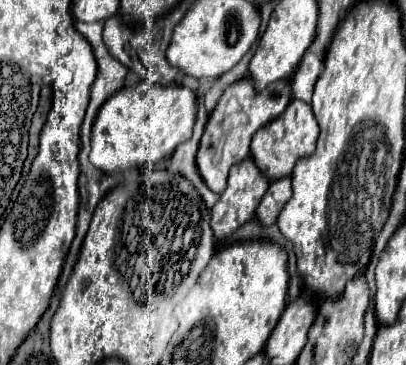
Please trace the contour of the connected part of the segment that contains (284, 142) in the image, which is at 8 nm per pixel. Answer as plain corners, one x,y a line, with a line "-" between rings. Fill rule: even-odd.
292,99
290,105
286,107
286,111
278,119
270,121
254,135
250,153
252,153
254,161
258,163
258,167
262,169
262,173
266,173
268,179
276,181
280,177
290,175
300,157
314,153
314,141
318,139
318,133
320,133
320,129
318,129
316,117
312,113
312,107
304,101

